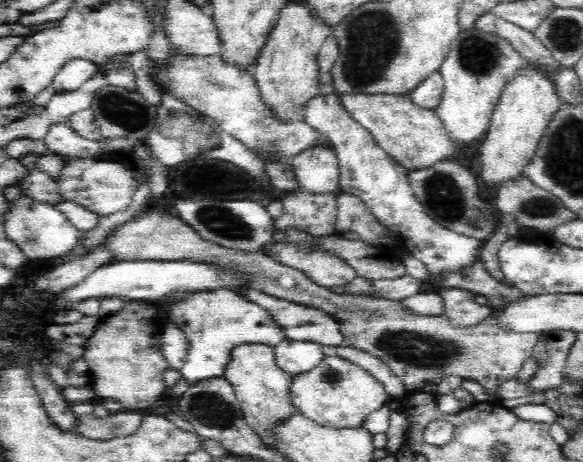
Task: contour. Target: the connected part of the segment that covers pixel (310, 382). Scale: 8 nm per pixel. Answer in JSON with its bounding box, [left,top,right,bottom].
[291,356,388,430]

